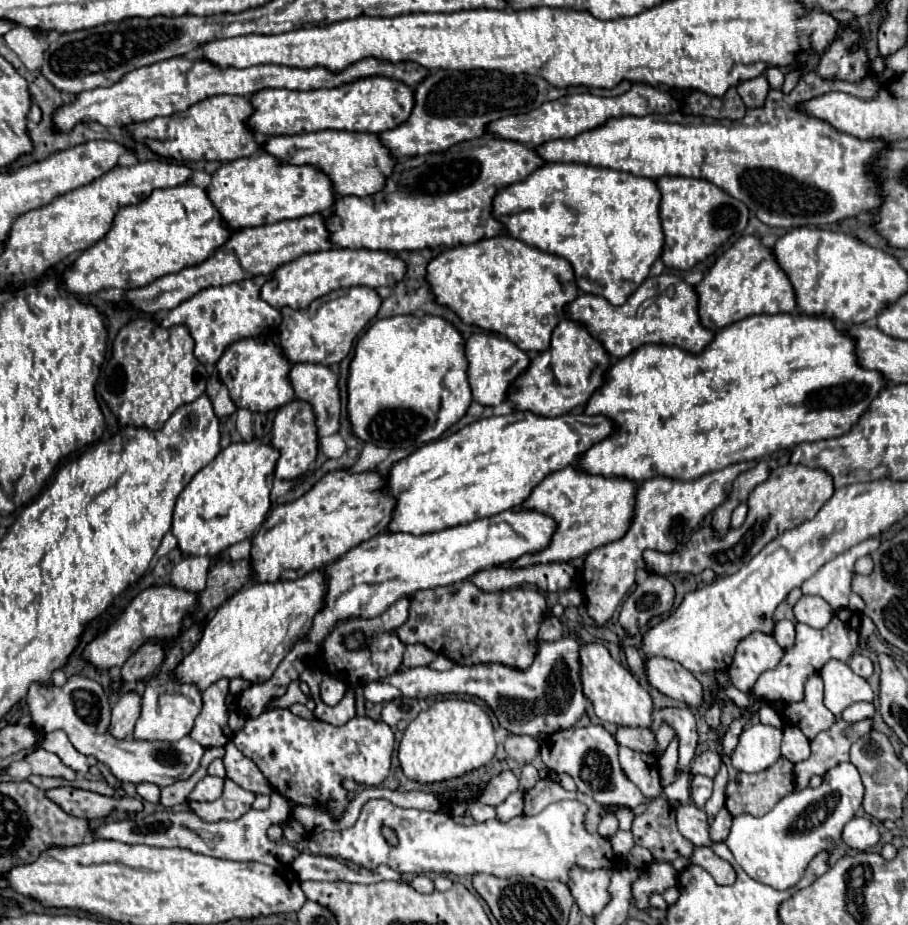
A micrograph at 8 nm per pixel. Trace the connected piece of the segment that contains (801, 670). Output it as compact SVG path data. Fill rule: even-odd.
M838 610L826 628L810 628L806 624L796 624L796 644L786 650L784 658L774 670L766 670L760 674L758 682L752 686L748 694L756 696L764 702L800 702L804 698L804 682L806 678L820 672L820 668L830 660L850 660L850 656L858 648L858 632L860 632L860 614L854 610Z

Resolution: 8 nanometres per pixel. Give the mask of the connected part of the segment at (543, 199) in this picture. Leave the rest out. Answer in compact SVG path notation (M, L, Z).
M584 164L540 166L530 178L500 190L492 202L494 218L512 238L566 258L574 268L576 286L606 298L612 306L628 300L662 254L658 206L660 192L654 180Z

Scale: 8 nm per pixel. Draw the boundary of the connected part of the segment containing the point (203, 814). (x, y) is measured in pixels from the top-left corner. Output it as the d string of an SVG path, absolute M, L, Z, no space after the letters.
M220 796L214 802L194 802L194 800L186 800L186 804L190 806L192 812L196 812L198 818L202 818L206 822L224 820L224 796Z

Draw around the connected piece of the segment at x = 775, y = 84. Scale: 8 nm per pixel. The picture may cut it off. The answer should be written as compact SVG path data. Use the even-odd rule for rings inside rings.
M766 68L766 72L764 72L764 76L768 78L768 84L772 86L772 88L780 88L782 86L782 82L784 82L784 74L782 74L782 70L780 68Z

